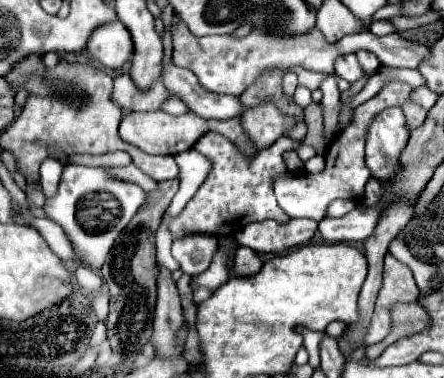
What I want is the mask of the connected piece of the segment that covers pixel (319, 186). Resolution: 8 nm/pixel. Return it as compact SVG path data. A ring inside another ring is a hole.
M388 83L374 99L362 103L356 107L354 111L354 117L352 117L352 123L346 127L346 131L338 133L328 149L328 155L326 155L326 169L318 175L298 175L298 181L296 181L296 175L292 173L280 173L274 177L272 181L272 187L274 187L274 193L276 193L276 199L278 199L278 205L294 219L294 217L306 217L306 219L312 219L312 221L322 221L324 215L326 215L326 207L328 203L332 203L334 199L360 199L362 197L362 191L364 191L364 185L366 181L370 179L370 171L364 163L364 141L366 141L366 131L368 131L368 125L374 121L374 117L378 113L382 113L386 107L400 107L410 123L410 129L416 129L418 125L422 125L424 117L426 117L426 111L414 103L408 101L408 95L410 95L412 87L406 85L406 83Z

